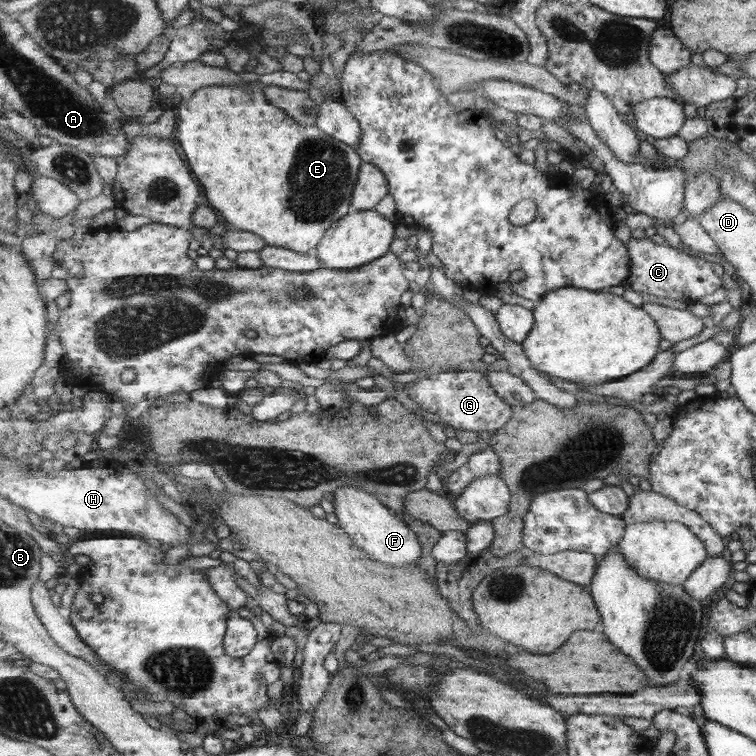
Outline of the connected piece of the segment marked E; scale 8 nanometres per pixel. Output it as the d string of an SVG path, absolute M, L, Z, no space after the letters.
M206 86L192 93L190 99L183 100L177 108L176 142L183 156L187 154L187 160L193 168L193 174L201 180L205 196L209 206L217 212L221 212L226 223L251 231L265 239L268 245L289 248L299 253L316 252L319 243L323 240L327 230L347 213L352 212L351 201L358 178L361 165L364 161L359 157L358 150L339 139L322 131L317 125L305 126L297 121L287 111L267 99L262 89L249 89L230 86Z

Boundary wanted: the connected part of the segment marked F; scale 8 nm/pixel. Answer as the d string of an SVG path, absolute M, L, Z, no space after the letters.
M344 487L334 494L334 500L334 513L338 516L339 525L350 534L359 548L363 548L375 560L395 568L418 564L423 556L423 545L418 534L373 494L368 494L364 489Z

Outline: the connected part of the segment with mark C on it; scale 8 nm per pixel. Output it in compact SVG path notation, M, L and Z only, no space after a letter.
M649 237L631 239L628 248L631 257L631 274L627 282L630 288L639 294L653 294L689 305L709 294L716 293L723 287L721 276L715 274L711 262L705 259L679 255L676 248L668 244L656 244Z

